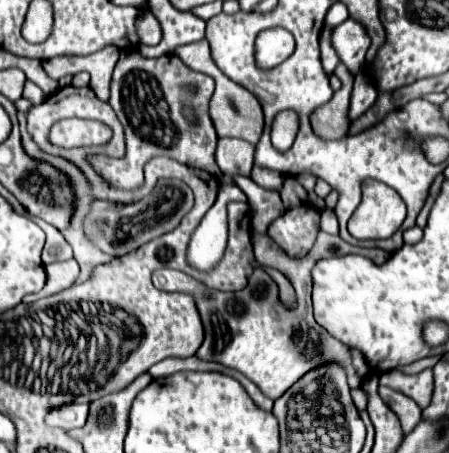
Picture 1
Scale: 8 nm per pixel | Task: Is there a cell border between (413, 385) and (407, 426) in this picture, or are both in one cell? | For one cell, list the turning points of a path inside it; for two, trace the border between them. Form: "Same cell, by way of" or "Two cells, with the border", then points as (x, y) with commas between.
Two cells, with the border (380, 386), (384, 385), (393, 388), (409, 396), (422, 409)

